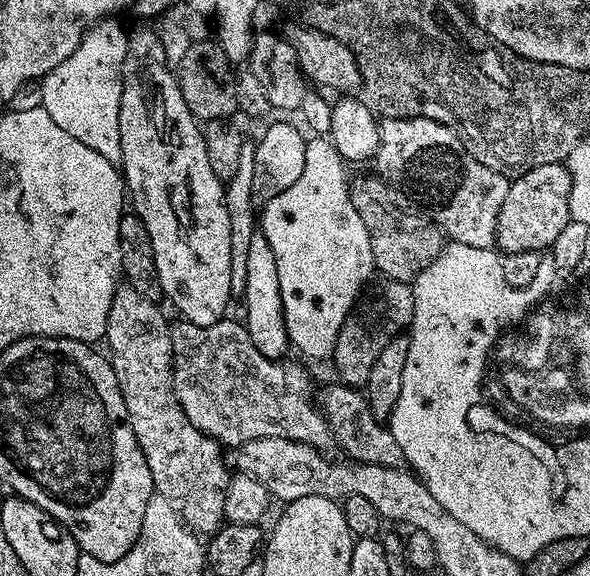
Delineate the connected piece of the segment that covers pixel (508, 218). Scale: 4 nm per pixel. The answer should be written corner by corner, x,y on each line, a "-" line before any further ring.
563,163
534,166
534,170
526,170
526,174
515,177
508,185
506,202
502,202
502,210
498,210
498,230
495,247
501,253
539,252
551,249
552,243
562,234
570,219
570,188
572,179

